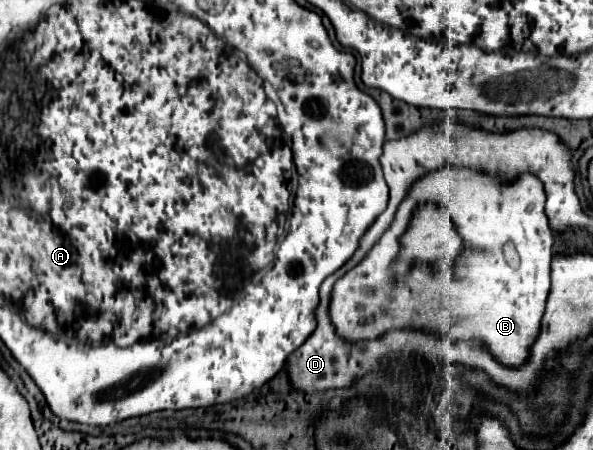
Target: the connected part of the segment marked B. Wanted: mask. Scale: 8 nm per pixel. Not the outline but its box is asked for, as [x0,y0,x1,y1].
[329,165,553,367]

